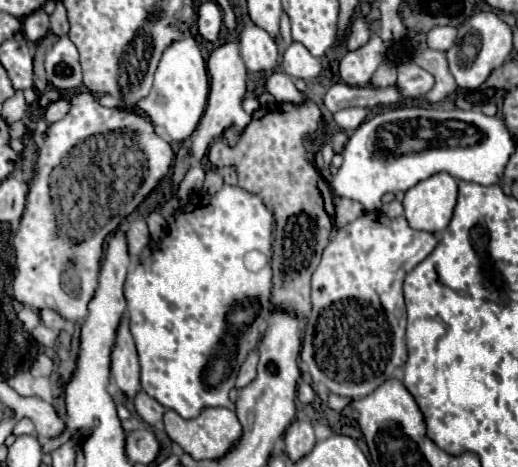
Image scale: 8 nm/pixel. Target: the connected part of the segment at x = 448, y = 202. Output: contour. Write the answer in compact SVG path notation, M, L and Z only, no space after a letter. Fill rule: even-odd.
M434 174L412 186L404 200L404 216L414 230L440 234L454 212L458 182L450 174Z

